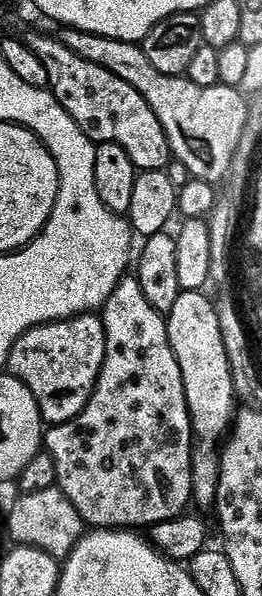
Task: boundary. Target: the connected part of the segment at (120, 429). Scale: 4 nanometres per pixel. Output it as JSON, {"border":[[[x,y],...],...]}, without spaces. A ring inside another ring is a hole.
{"border":[[[129,273],[110,293],[110,297],[102,308],[104,332],[106,333],[106,357],[100,370],[100,379],[96,383],[94,393],[82,409],[78,417],[69,423],[58,423],[47,428],[44,436],[44,447],[47,454],[54,457],[54,465],[58,469],[57,484],[64,490],[66,497],[74,501],[74,509],[83,517],[85,524],[92,529],[153,529],[160,523],[178,519],[189,510],[188,502],[192,499],[192,463],[194,464],[194,440],[192,437],[192,418],[188,412],[186,389],[182,381],[182,369],[178,365],[178,357],[174,357],[174,349],[168,336],[168,320],[154,305],[146,299],[142,285],[135,274]]]}

